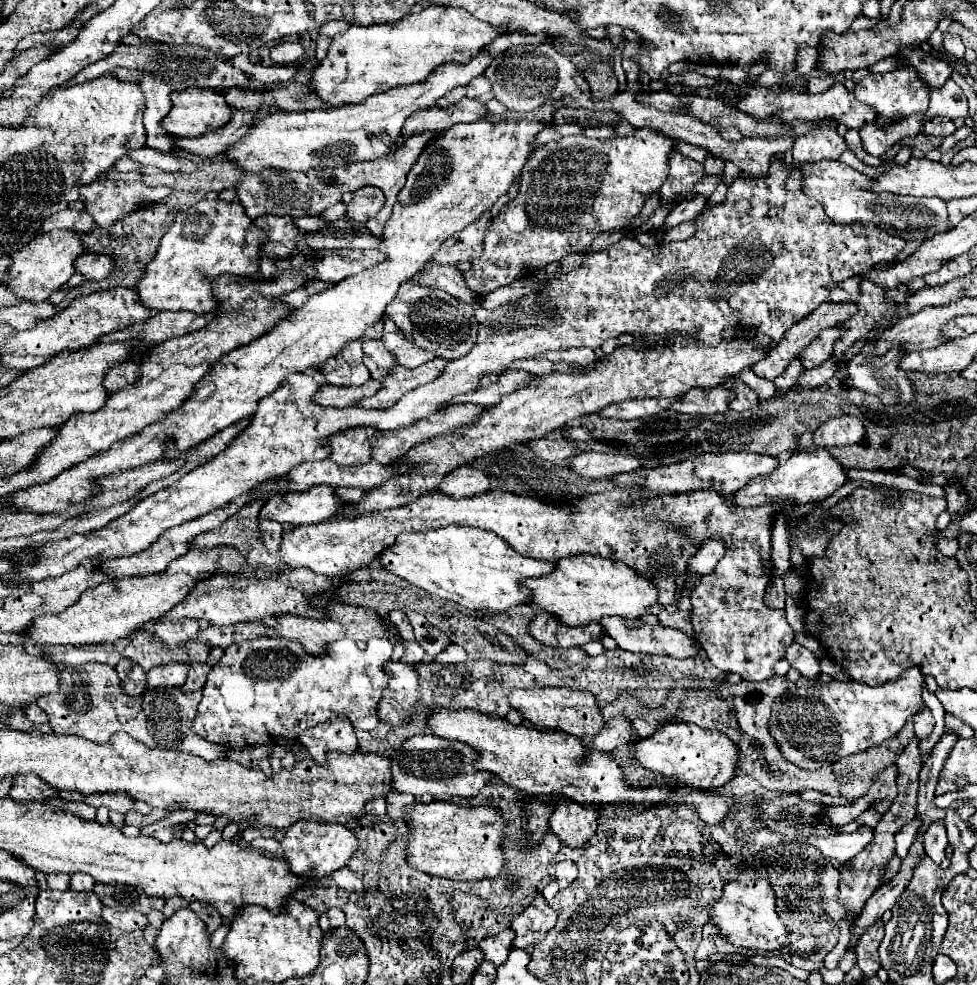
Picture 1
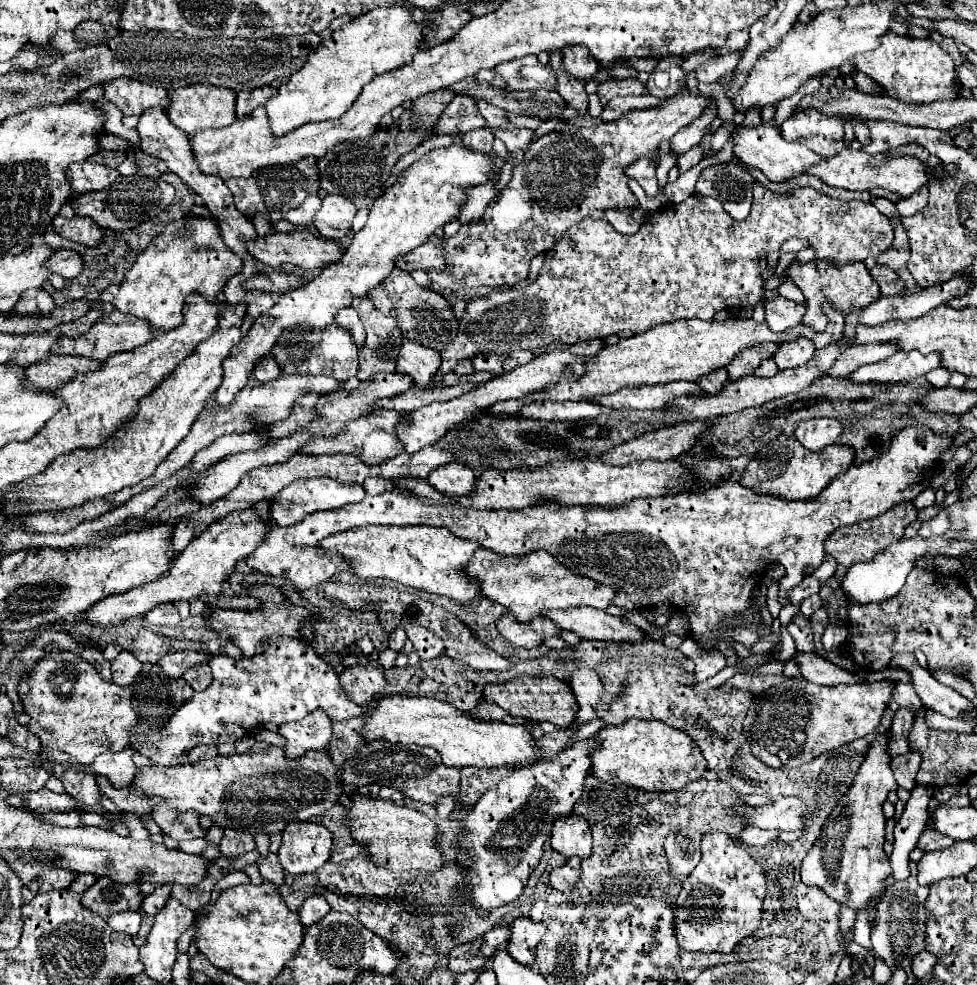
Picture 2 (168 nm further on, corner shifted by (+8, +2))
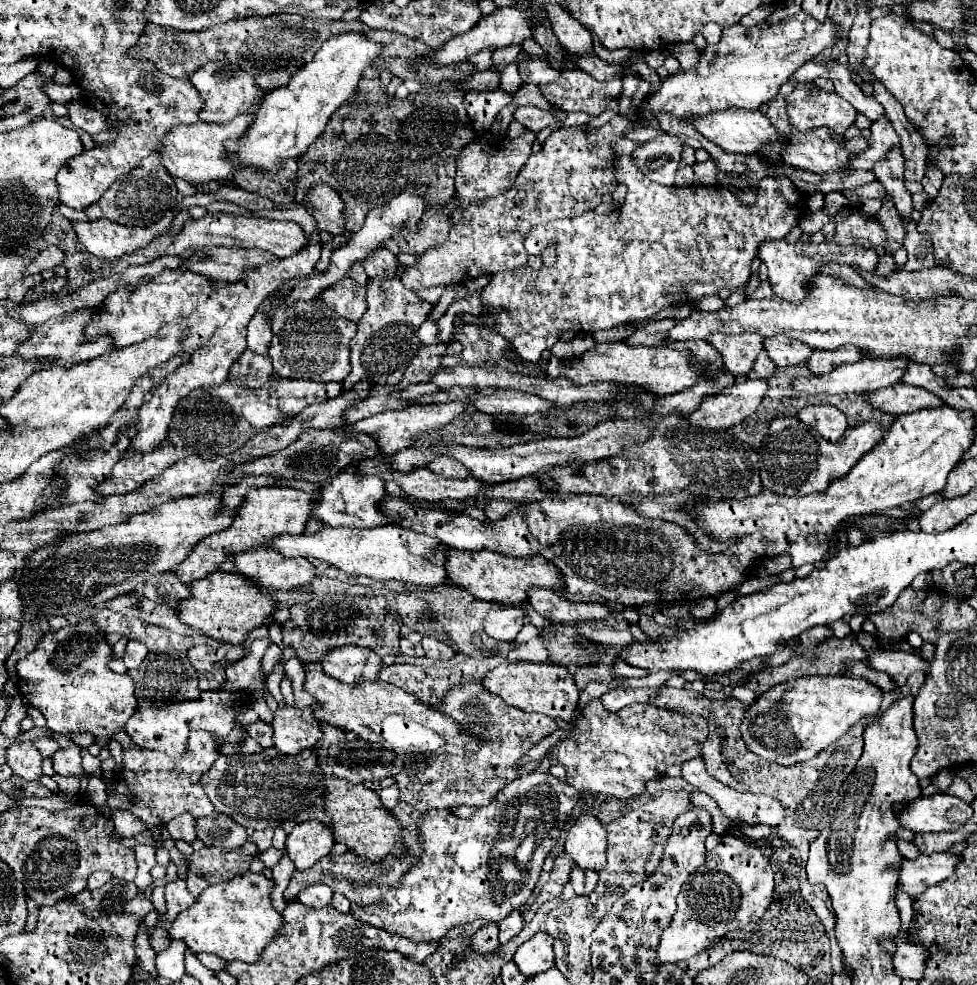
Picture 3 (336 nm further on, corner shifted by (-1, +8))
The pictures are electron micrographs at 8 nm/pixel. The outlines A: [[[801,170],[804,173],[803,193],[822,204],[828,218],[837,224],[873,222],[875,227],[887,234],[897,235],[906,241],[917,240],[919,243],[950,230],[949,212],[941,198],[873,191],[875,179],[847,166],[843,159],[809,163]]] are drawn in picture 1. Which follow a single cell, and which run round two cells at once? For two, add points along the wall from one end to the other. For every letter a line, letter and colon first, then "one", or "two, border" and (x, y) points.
A: one

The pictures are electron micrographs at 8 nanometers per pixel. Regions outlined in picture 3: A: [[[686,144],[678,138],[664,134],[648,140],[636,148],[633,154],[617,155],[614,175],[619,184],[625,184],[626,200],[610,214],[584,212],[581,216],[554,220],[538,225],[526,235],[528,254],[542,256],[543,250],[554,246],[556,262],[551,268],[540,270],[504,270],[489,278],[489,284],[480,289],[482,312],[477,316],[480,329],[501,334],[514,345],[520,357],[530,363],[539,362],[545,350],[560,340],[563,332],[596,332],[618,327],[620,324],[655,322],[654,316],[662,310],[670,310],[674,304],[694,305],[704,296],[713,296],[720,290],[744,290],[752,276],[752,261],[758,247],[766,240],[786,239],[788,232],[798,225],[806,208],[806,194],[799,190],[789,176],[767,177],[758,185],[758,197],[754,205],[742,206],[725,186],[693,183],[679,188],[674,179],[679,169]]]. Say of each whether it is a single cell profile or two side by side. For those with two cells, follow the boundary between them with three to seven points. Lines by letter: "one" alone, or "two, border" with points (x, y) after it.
A: two, border (633, 154), (637, 167), (650, 179), (663, 185), (674, 185)

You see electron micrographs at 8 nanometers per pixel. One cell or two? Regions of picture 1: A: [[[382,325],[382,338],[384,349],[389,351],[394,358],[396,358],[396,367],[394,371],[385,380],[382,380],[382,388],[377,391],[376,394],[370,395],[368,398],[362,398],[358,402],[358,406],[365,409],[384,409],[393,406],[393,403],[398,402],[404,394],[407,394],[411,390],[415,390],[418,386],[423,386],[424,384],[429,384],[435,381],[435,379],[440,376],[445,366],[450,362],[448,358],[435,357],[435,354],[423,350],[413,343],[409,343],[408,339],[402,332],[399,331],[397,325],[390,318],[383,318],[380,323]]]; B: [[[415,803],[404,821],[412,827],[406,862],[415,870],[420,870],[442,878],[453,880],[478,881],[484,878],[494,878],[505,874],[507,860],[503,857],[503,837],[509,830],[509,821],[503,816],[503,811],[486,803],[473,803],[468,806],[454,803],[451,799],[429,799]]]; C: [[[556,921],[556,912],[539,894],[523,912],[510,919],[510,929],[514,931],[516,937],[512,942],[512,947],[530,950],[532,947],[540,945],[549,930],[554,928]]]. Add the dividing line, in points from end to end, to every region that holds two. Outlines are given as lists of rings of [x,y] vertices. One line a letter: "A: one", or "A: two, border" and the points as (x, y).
A: two, border (436, 357), (421, 363), (417, 367), (405, 367), (397, 364)
B: one
C: one

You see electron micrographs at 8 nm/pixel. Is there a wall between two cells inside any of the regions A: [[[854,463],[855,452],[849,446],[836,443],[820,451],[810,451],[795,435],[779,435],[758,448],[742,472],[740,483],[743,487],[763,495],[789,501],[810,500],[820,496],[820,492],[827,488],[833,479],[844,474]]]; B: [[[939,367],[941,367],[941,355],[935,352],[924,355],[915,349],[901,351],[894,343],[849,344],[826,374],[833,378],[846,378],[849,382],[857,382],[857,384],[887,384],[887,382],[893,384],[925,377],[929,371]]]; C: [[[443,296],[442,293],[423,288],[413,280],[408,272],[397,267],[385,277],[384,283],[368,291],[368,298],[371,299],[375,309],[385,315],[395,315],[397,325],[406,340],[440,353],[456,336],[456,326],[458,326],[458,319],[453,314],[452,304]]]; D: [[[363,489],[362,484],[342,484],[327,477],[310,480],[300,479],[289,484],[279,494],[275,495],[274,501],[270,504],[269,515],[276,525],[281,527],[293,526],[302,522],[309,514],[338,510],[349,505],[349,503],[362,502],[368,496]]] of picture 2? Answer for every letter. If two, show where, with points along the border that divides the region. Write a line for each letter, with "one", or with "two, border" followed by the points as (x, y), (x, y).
A: one
B: two, border (899, 351), (885, 359), (860, 365), (845, 377)
C: one
D: one

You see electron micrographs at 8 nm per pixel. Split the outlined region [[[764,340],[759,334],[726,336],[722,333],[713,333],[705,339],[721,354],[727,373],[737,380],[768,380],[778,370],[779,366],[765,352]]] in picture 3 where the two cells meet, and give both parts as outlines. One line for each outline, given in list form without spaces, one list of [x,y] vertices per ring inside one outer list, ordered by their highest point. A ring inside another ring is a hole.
[[[713,333],[705,339],[721,354],[727,373],[737,380],[750,373],[758,354],[765,350],[764,340],[759,334],[726,336],[722,333]]]
[[[762,350],[761,354],[758,354],[758,358],[756,358],[754,366],[746,378],[753,380],[768,380],[768,378],[778,370],[778,367],[779,366],[770,359],[768,353]]]

